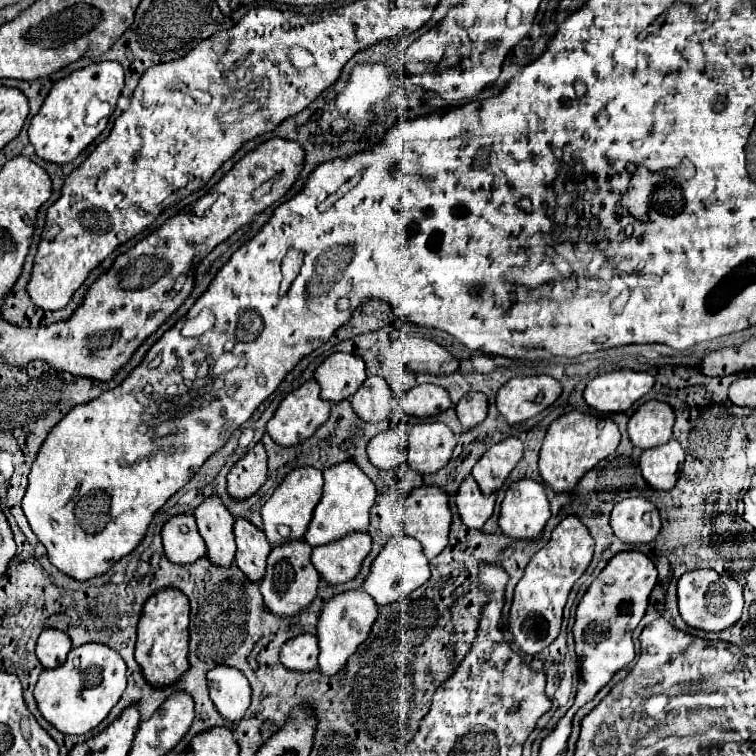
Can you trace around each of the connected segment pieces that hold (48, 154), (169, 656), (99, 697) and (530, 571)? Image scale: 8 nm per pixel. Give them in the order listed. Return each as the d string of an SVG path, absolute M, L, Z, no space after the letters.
M115 61L91 63L83 69L75 69L71 75L57 81L49 95L45 97L39 113L29 123L29 141L35 147L35 153L51 163L69 163L73 161L105 127L85 125L87 103L97 97L115 107L119 93L123 89L123 67Z
M175 587L159 589L151 595L141 611L141 619L137 625L137 647L135 659L143 669L145 679L155 685L171 685L175 683L181 673L189 669L187 663L187 643L189 643L189 599Z
M103 643L73 647L67 661L55 669L43 669L35 685L35 701L41 715L65 735L83 735L95 729L119 701L125 689L127 665L117 651Z
M565 517L551 533L547 545L537 551L529 565L525 567L525 575L515 587L513 605L509 611L509 631L513 635L513 643L529 655L539 653L559 635L563 607L567 603L569 591L573 583L585 573L593 557L593 537L589 529L581 523L579 517Z

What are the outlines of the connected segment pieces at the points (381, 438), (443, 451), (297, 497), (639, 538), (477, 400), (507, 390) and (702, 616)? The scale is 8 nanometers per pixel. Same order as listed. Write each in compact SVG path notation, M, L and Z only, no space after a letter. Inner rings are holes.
M395 427L375 435L367 445L367 455L383 471L399 467L407 459L407 433Z
M423 423L409 431L409 465L419 473L435 473L447 465L457 441L445 423Z
M301 467L301 469L291 471L281 481L281 485L275 489L275 493L269 497L269 501L261 509L261 517L263 517L263 525L265 525L263 531L265 531L267 539L269 539L269 543L271 545L285 543L287 541L287 529L289 529L289 539L291 541L301 539L305 535L305 531L307 531L307 525L311 521L313 509L321 499L321 493L323 493L323 477L321 477L319 469ZM281 529L285 531L285 535L281 533Z
M645 497L623 499L611 511L611 529L623 543L651 543L661 531L659 509Z
M467 393L461 397L461 401L457 403L457 417L463 425L463 429L471 429L475 425L479 425L485 417L487 417L487 397L485 393Z
M549 375L515 377L497 393L497 409L509 425L523 423L545 411L561 395L561 385Z
M695 569L687 571L677 581L677 599L679 613L689 627L703 631L725 631L729 629L743 611L743 587L725 575L719 575L713 569Z

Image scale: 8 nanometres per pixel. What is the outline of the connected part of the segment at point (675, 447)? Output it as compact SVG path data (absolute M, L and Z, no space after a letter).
M671 439L665 445L647 449L641 453L639 467L643 479L657 491L671 491L683 469L685 451L679 441Z

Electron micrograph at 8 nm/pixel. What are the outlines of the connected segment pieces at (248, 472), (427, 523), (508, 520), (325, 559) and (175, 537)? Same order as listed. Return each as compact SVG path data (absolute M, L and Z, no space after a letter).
M259 441L253 449L241 457L227 475L227 491L235 499L247 499L267 479L267 457L265 447Z
M437 485L417 487L403 499L403 531L421 543L427 559L439 555L447 545L451 525L447 499L447 493Z
M533 479L513 481L505 493L499 513L503 535L513 539L535 539L551 517L545 487Z
M359 531L341 537L339 541L313 547L311 561L327 583L337 585L357 575L369 551L371 551L371 537L369 533Z
M181 513L171 517L161 531L165 555L169 561L185 565L203 557L205 545L199 537L199 529L195 525L195 517L191 513Z

